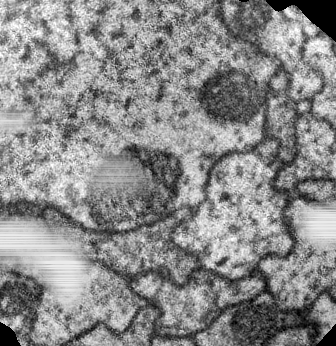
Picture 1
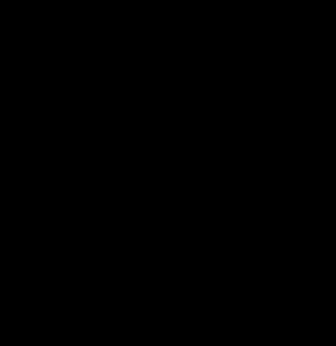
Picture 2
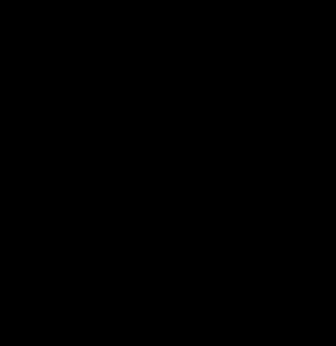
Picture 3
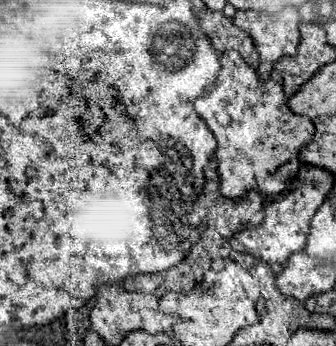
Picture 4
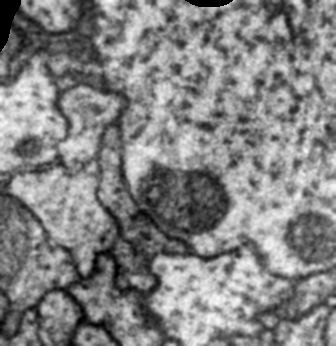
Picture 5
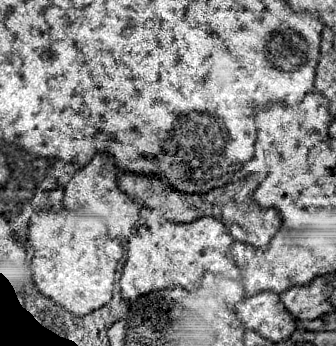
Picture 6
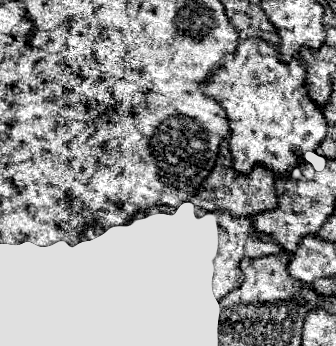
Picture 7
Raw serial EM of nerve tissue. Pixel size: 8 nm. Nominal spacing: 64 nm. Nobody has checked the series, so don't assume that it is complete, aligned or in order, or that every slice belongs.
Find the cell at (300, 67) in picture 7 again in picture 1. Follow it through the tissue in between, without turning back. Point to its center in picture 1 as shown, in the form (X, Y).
(241, 220)

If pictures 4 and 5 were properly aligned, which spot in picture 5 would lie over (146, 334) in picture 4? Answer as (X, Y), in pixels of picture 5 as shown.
(55, 136)

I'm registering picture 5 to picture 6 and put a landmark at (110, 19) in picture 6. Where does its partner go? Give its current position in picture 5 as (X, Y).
(266, 72)

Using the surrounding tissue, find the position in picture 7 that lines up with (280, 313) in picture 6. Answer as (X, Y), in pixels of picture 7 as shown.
(326, 253)

